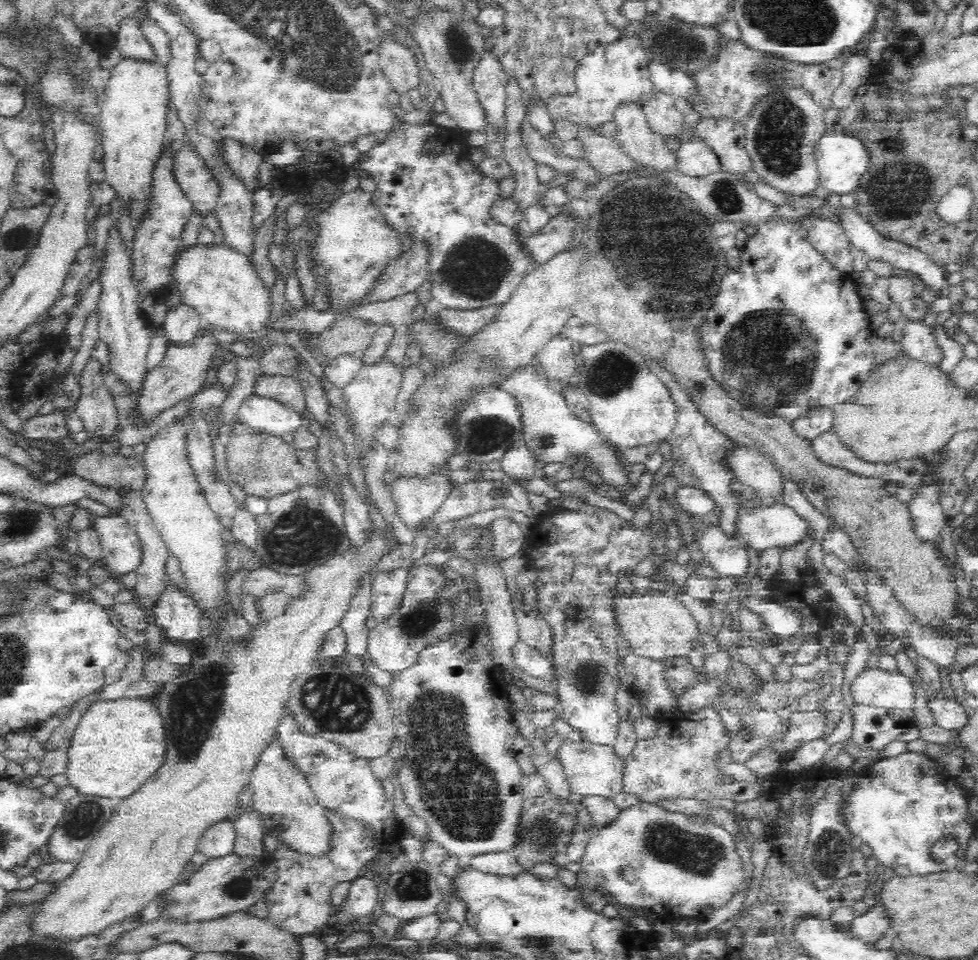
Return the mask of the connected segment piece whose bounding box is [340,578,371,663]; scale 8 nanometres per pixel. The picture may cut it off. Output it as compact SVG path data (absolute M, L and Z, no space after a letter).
M371 578L364 580L364 588L358 592L358 596L354 598L354 602L350 606L350 612L344 616L344 620L340 624L346 633L345 654L356 656L363 663L370 662L367 651L369 629L365 625L371 603L369 593L371 588L370 580Z

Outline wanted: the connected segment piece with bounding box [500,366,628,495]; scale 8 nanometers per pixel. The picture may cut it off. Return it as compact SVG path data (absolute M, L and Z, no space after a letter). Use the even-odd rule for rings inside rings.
M533 366L516 374L500 388L510 392L521 403L525 444L536 460L545 464L554 464L554 462L564 462L572 454L586 455L585 459L598 468L606 484L616 486L623 495L628 493L627 488L623 486L625 480L621 472L622 464L617 462L616 455L608 451L603 440L596 435L593 425L587 425L570 415L570 410L566 407L562 396L551 390L546 381L538 380Z

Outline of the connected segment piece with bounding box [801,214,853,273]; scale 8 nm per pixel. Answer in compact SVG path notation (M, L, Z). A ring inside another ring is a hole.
M814 214L806 217L801 225L806 229L809 243L841 271L853 271L851 246L842 227L832 220L824 220Z

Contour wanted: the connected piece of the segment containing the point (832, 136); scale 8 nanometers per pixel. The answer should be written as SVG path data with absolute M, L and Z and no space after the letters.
M828 131L815 148L817 160L818 185L826 190L828 194L842 195L850 194L860 188L862 178L868 172L870 166L870 151L859 138L853 137L848 132Z

